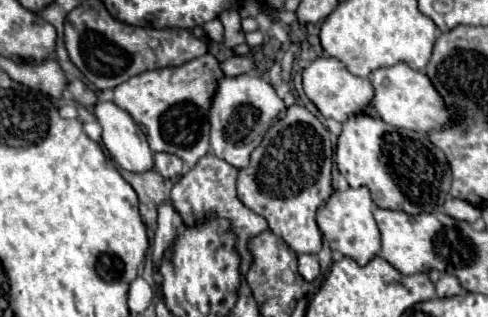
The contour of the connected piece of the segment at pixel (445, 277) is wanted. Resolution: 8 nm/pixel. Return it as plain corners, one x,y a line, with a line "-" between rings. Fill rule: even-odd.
442,274
442,278
436,282
436,292
440,298
456,296
462,292
462,286
460,286
458,278
454,278
452,274

